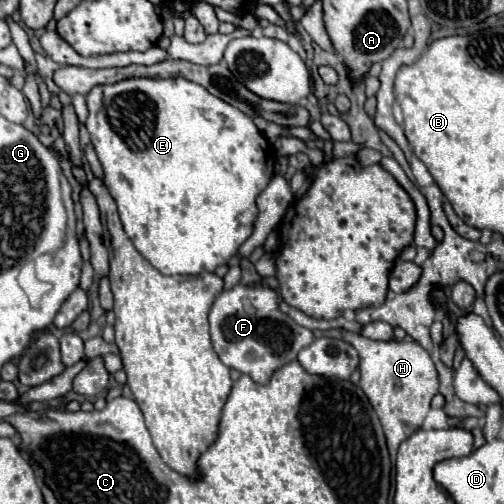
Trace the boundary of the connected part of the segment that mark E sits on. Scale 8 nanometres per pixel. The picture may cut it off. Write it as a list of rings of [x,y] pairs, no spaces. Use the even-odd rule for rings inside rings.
[[[128,78],[110,86],[92,88],[86,100],[90,110],[86,128],[92,136],[92,144],[102,164],[104,182],[118,204],[122,226],[126,234],[130,236],[130,240],[134,242],[134,246],[138,248],[138,252],[162,274],[180,274],[180,276],[196,276],[202,272],[214,272],[218,266],[226,264],[232,256],[236,256],[240,244],[252,234],[252,224],[258,212],[256,196],[268,186],[268,180],[274,176],[274,160],[276,160],[274,150],[270,148],[270,142],[254,126],[252,118],[244,116],[244,112],[240,112],[238,108],[232,108],[224,100],[212,96],[204,86],[184,78]]]

